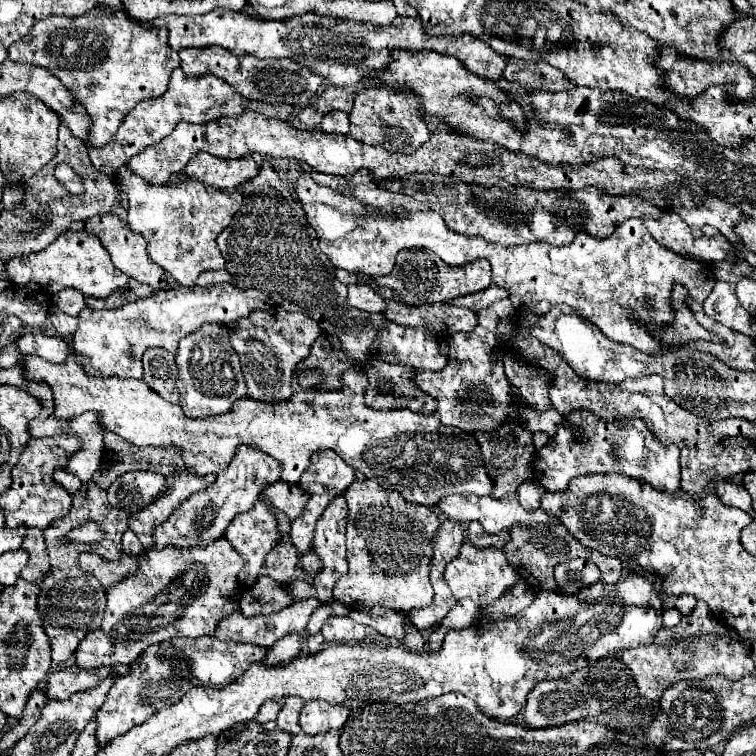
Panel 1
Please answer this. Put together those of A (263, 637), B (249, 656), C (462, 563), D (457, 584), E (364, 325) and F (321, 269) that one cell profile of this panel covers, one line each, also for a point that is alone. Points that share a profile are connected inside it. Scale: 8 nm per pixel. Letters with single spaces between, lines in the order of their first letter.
A
B
C D
E F

